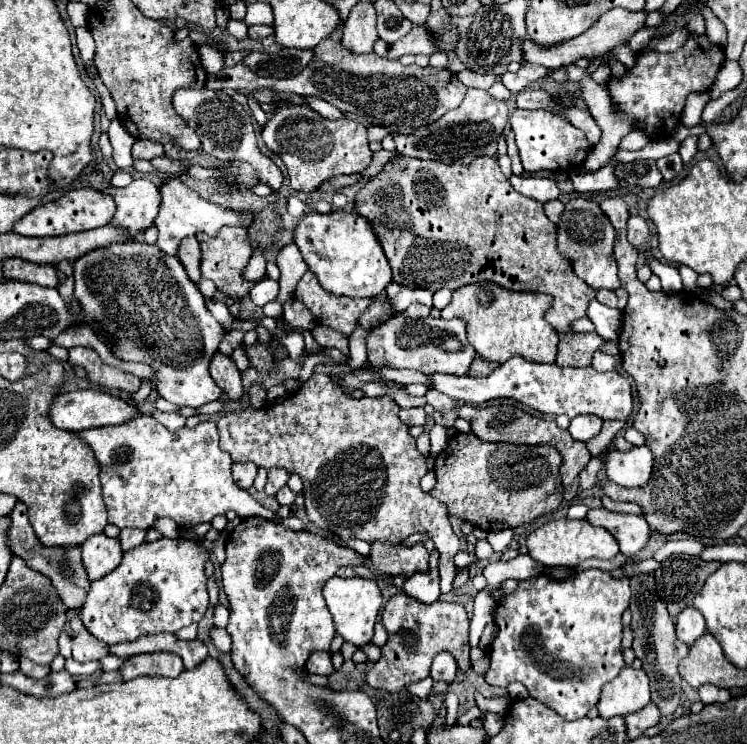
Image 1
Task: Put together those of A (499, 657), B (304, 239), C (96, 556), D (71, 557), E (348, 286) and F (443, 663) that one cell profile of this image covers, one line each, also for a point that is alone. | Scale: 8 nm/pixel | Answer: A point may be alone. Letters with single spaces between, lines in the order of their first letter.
A
B E
C
D
F

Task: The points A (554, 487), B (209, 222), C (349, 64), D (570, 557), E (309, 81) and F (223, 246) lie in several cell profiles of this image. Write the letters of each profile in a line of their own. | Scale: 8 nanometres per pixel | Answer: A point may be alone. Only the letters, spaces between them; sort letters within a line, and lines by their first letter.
A
B
C E
D
F

